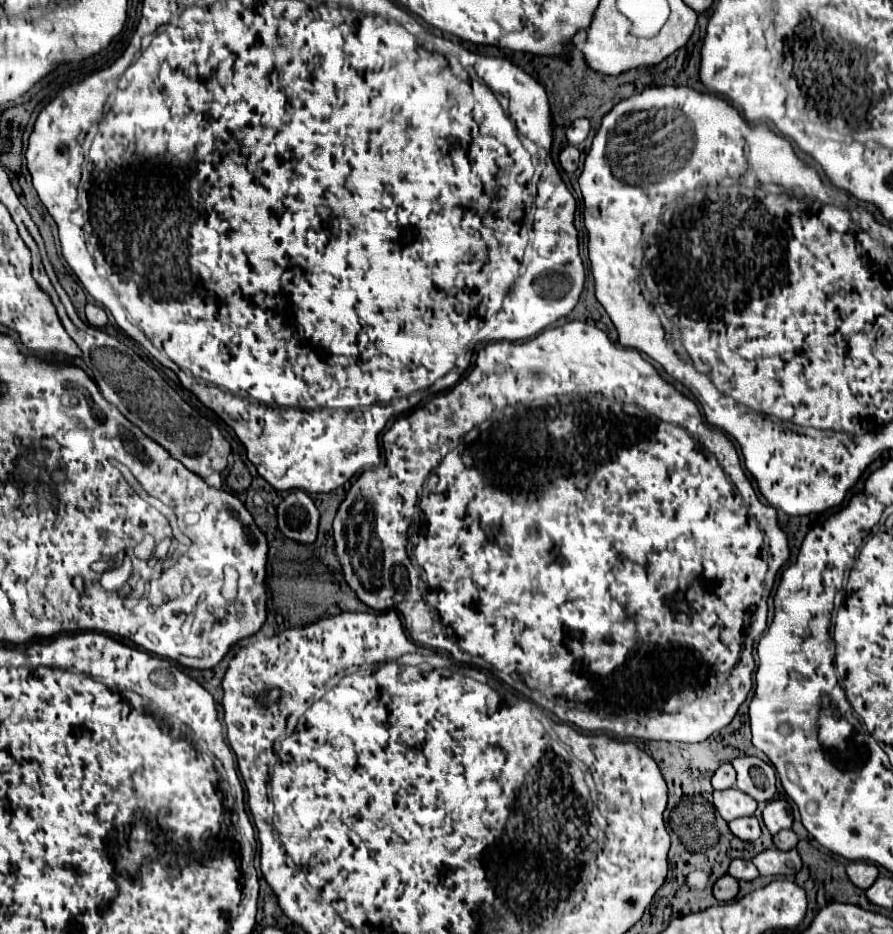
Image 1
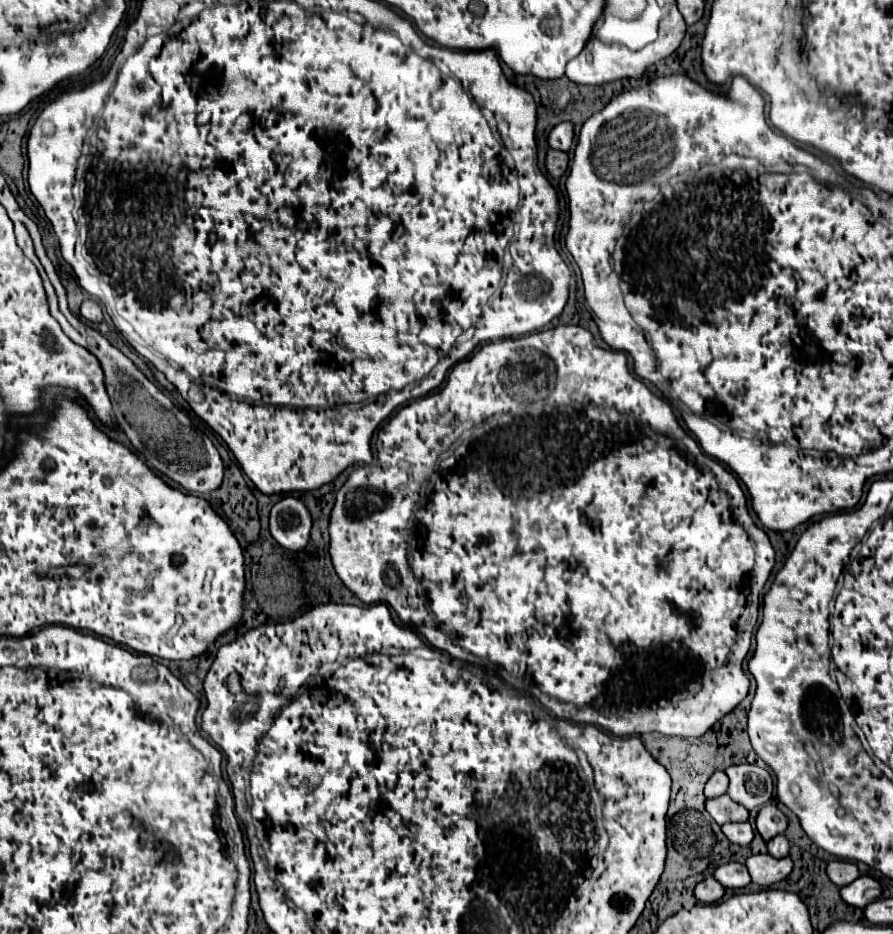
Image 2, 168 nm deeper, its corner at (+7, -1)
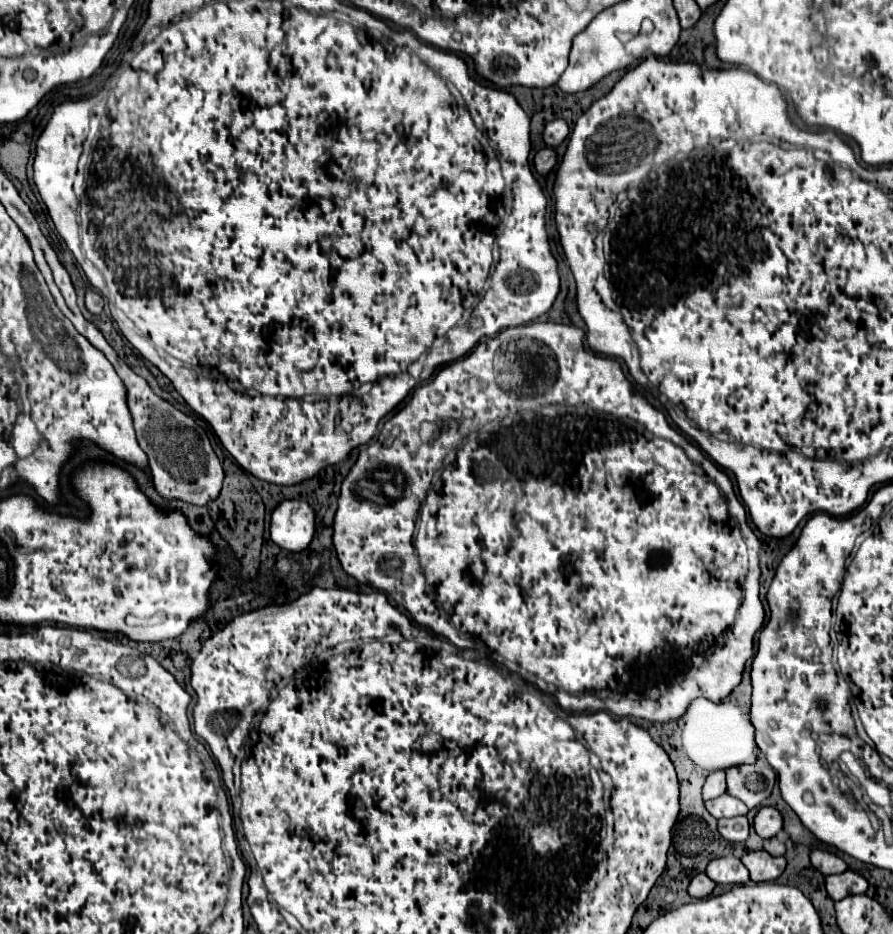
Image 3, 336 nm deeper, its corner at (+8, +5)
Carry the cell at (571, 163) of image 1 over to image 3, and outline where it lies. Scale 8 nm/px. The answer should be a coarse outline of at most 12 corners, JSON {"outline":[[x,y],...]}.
{"outline":[[551,147],[535,155],[535,169],[545,175],[557,165]]}

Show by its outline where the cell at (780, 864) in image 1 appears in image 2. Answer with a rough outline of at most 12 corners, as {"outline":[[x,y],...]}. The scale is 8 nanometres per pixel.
{"outline":[[752,855],[746,861],[752,883],[766,887],[786,879],[792,859]]}

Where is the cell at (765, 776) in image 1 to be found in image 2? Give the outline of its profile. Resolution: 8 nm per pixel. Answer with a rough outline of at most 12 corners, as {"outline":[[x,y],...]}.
{"outline":[[732,765],[728,795],[756,809],[774,793],[758,765]]}

